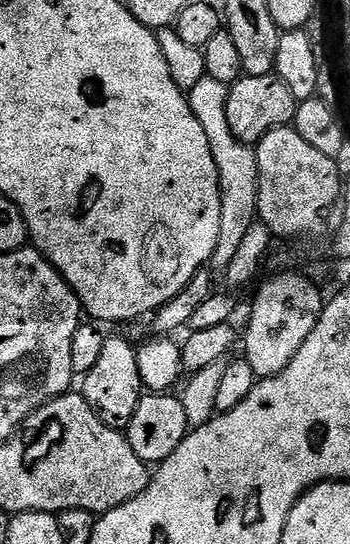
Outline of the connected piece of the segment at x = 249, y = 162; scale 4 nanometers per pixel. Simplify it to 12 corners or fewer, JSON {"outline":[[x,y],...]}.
{"outline":[[205,76],[189,92],[219,172],[225,271],[259,215],[259,155],[225,115],[228,88]]}

